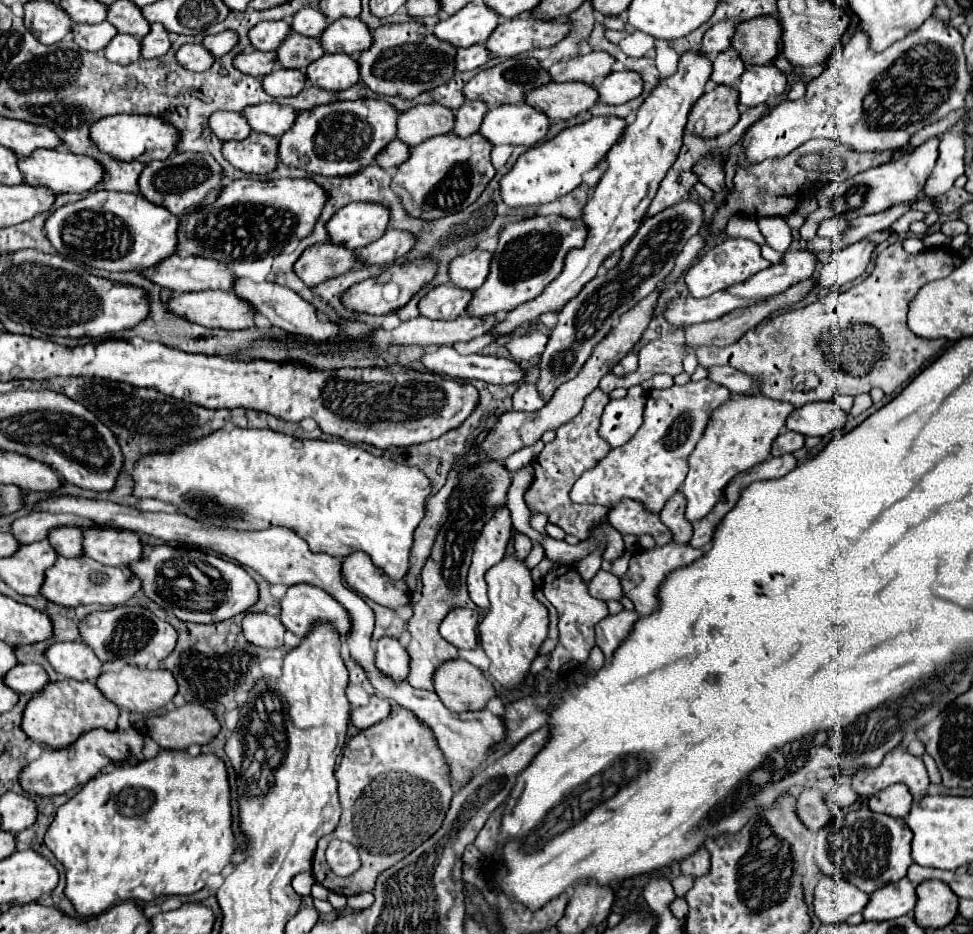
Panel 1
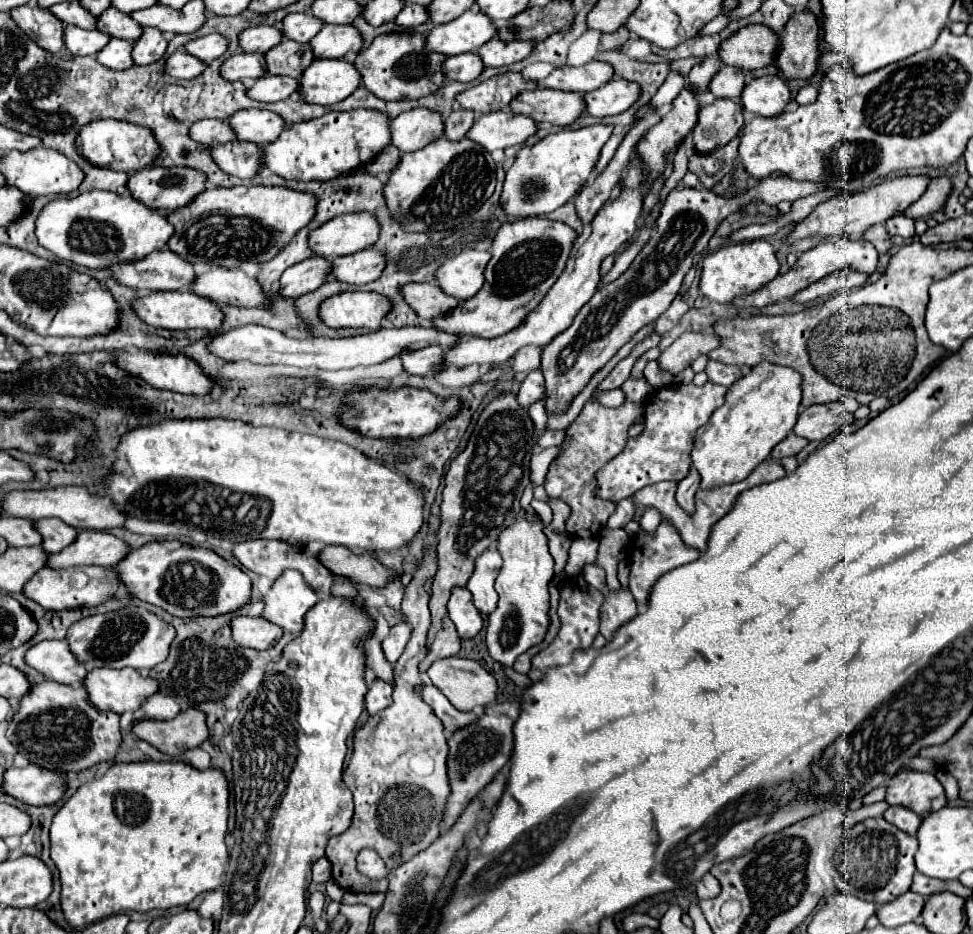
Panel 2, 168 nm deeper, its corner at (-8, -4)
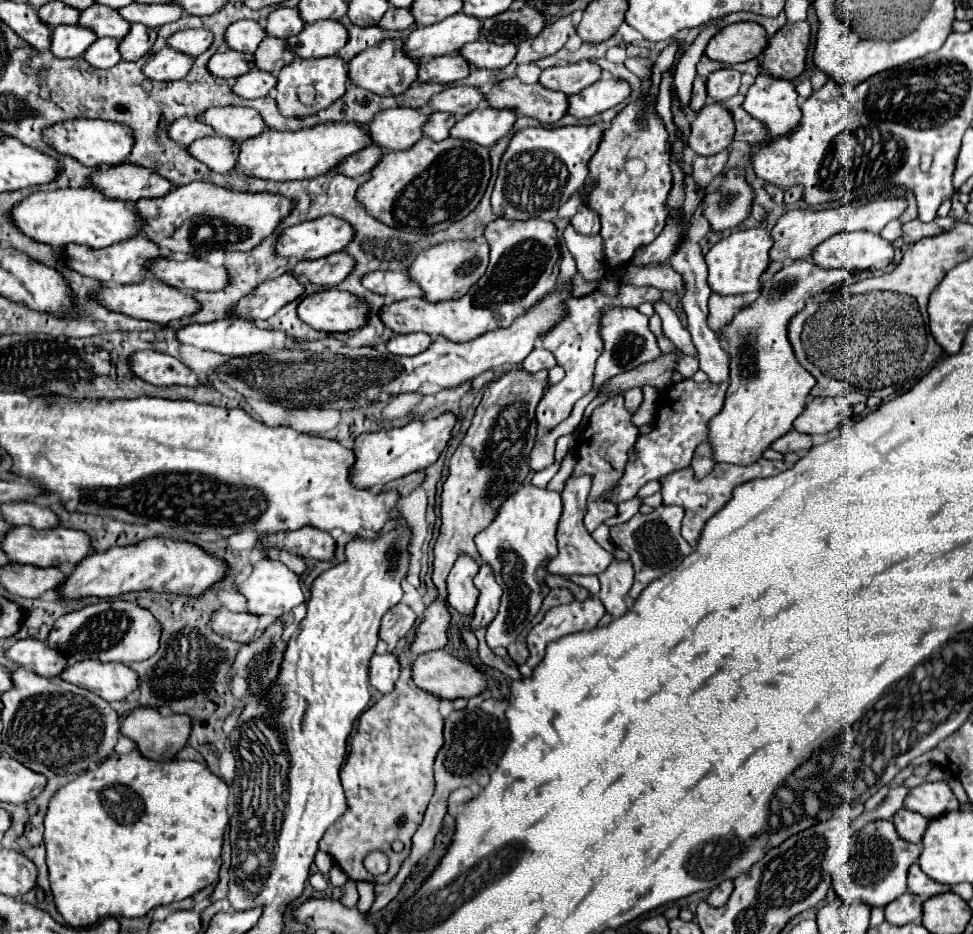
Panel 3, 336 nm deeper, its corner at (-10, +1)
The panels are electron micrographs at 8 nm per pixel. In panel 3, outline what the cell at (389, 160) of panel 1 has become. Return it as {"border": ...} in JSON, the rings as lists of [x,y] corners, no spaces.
{"border":[[[372,144],[372,146],[366,146],[364,150],[348,156],[342,164],[338,164],[338,170],[344,174],[344,176],[350,176],[350,178],[358,178],[366,172],[370,172],[382,158],[384,154],[384,148]]]}

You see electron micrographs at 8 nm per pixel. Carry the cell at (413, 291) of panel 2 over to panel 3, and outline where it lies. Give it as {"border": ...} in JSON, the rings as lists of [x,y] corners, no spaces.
{"border":[[[370,272],[362,280],[364,288],[370,292],[382,294],[388,302],[406,300],[406,298],[424,298],[424,292],[406,272]]]}

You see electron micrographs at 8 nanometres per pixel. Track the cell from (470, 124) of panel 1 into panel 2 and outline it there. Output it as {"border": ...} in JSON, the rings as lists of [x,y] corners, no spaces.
{"border":[[[456,109],[450,113],[450,117],[444,121],[444,137],[450,141],[460,141],[464,133],[472,127],[474,113],[466,109]]]}

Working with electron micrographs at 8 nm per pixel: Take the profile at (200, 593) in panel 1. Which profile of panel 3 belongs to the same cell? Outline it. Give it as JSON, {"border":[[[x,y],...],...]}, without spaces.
{"border":[[[154,536],[132,546],[112,546],[106,552],[90,554],[86,560],[82,560],[82,564],[74,568],[66,584],[62,584],[62,590],[58,588],[56,594],[62,598],[82,600],[86,596],[116,598],[124,592],[152,590],[158,594],[180,594],[188,598],[198,598],[208,588],[222,582],[228,570],[230,566],[226,560],[206,552],[192,542]]]}

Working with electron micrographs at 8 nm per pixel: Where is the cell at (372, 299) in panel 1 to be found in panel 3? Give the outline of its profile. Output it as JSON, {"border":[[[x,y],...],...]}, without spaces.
{"border":[[[336,288],[306,296],[298,306],[298,316],[316,330],[350,332],[368,322],[370,306],[362,298]]]}

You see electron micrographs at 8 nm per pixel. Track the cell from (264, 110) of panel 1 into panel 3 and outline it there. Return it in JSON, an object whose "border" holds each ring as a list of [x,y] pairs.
{"border":[[[224,106],[224,108],[210,108],[202,114],[202,122],[210,124],[218,134],[232,138],[232,140],[248,140],[260,136],[268,130],[262,116],[254,112],[254,108],[242,106]]]}

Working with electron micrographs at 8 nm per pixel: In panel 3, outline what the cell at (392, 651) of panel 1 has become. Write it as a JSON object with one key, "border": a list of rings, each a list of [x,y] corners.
{"border":[[[396,604],[394,608],[390,608],[390,612],[386,612],[380,626],[380,640],[388,644],[390,652],[394,652],[396,644],[410,632],[410,628],[414,626],[414,620],[416,620],[416,614],[406,604]]]}

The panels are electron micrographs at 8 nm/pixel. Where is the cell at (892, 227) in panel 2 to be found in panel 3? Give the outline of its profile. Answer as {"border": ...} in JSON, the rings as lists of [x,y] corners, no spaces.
{"border":[[[894,218],[894,220],[890,220],[886,226],[884,226],[884,230],[880,232],[888,242],[894,242],[894,240],[898,240],[900,236],[902,236],[902,220],[900,218]]]}

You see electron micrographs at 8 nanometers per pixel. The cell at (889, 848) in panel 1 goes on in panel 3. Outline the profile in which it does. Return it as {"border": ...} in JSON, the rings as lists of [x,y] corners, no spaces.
{"border":[[[874,820],[854,832],[854,848],[846,866],[834,876],[834,890],[842,900],[862,900],[870,906],[884,908],[898,896],[902,896],[908,886],[908,868],[918,860],[920,846],[910,844],[898,836],[890,820]]]}

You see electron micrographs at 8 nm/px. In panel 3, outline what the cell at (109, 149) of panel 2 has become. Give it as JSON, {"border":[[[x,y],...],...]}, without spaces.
{"border":[[[66,120],[60,124],[54,124],[46,128],[46,144],[56,148],[60,154],[68,154],[76,160],[80,160],[84,166],[118,166],[122,164],[134,146],[134,134],[132,128],[118,122],[108,120]]]}

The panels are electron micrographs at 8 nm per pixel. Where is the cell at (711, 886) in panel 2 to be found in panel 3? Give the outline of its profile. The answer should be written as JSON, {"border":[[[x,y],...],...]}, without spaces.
{"border":[[[724,880],[724,882],[718,884],[716,888],[712,888],[712,892],[710,892],[710,896],[708,896],[708,904],[710,904],[710,906],[722,906],[722,904],[728,900],[732,888],[734,888],[734,886],[732,886],[732,880]]]}

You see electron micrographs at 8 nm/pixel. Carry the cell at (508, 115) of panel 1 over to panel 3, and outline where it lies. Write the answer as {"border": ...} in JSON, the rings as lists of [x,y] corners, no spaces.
{"border":[[[492,106],[478,108],[458,120],[450,130],[450,136],[492,148],[514,128],[516,118],[518,116],[512,110],[494,110]]]}

